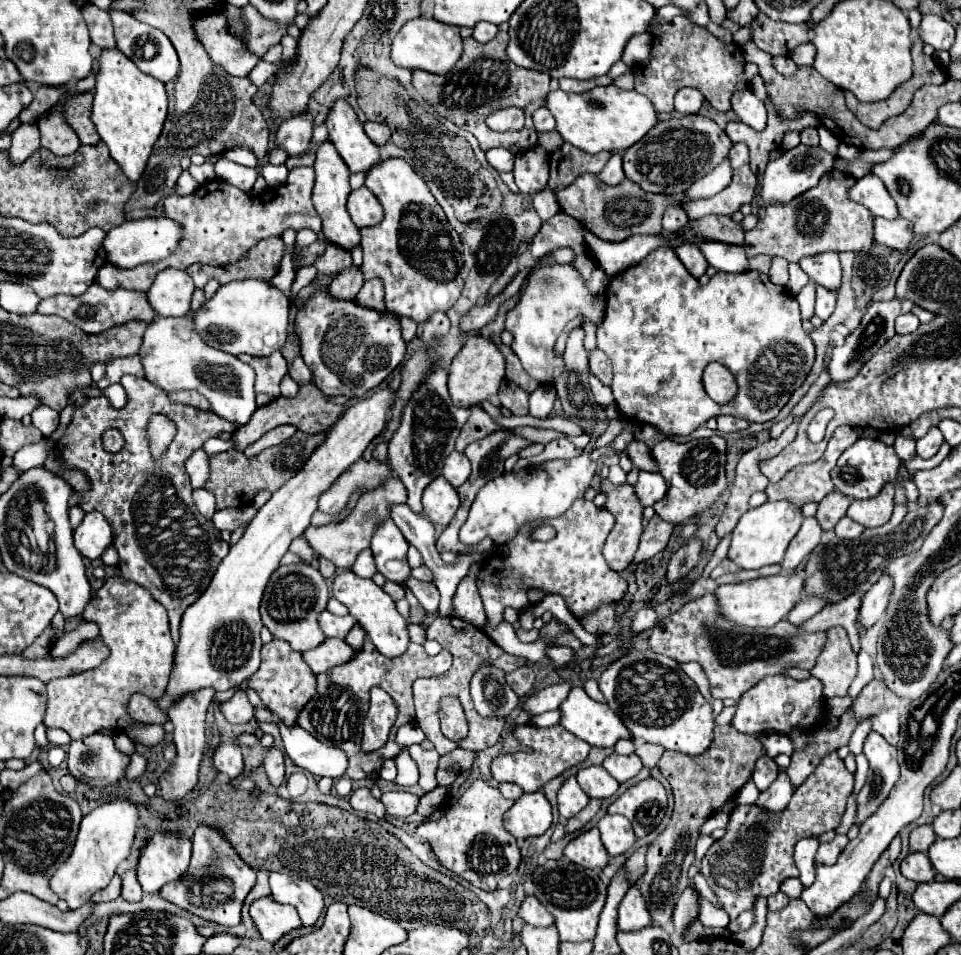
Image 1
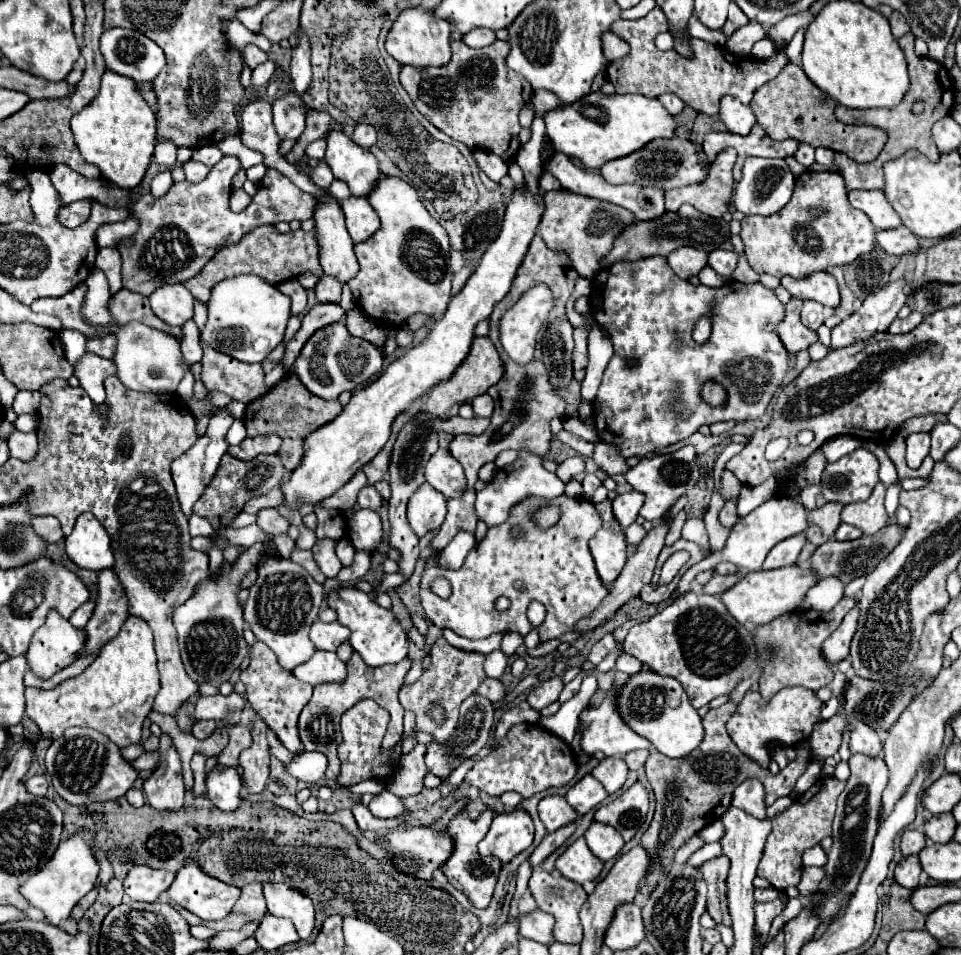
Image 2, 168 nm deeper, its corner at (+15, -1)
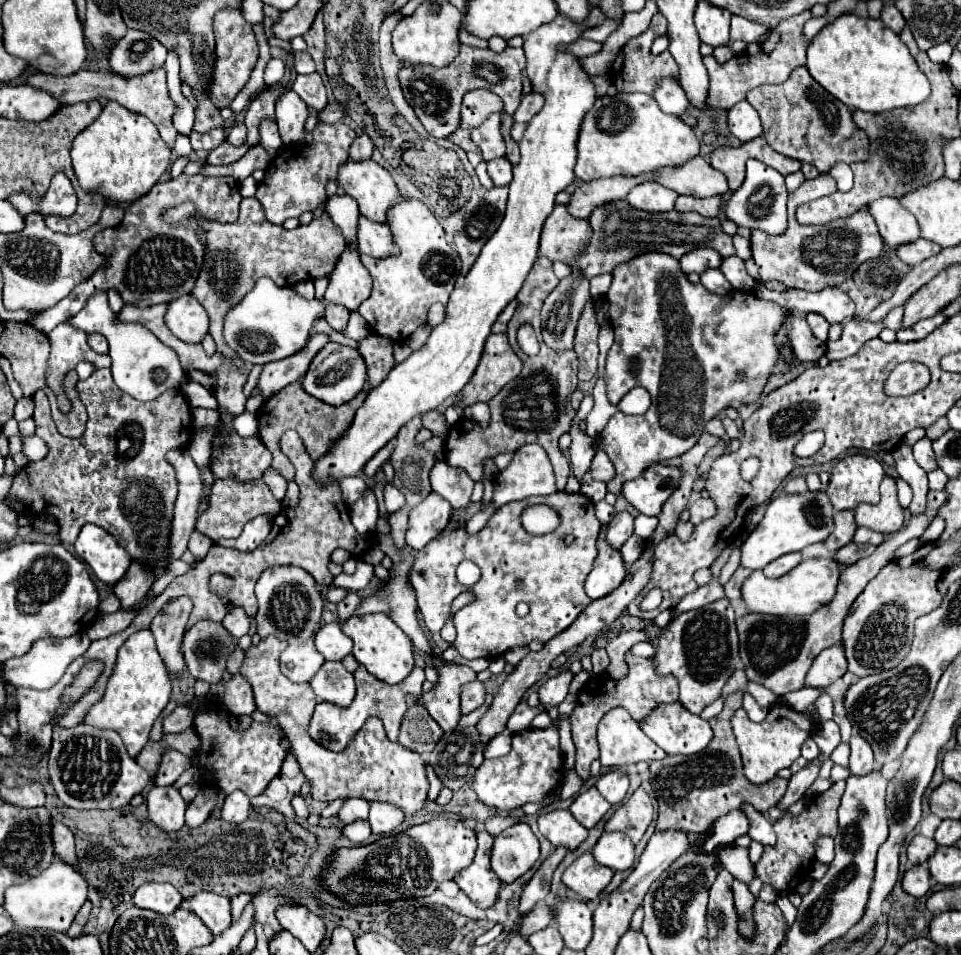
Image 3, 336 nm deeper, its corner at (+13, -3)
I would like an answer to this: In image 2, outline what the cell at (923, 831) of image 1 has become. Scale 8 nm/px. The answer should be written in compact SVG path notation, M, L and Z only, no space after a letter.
M904 831L900 837L900 851L902 855L914 855L920 853L926 845L926 835L922 831Z

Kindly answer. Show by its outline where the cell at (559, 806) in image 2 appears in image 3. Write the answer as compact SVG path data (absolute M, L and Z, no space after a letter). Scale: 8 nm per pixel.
M550 811L538 817L540 833L554 845L568 851L576 851L588 837L588 829L582 827L570 811Z

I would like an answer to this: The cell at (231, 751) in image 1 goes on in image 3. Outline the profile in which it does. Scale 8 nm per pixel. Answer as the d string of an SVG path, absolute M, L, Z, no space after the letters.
M234 791L226 797L222 807L222 819L228 823L242 823L250 815L250 799L242 791Z

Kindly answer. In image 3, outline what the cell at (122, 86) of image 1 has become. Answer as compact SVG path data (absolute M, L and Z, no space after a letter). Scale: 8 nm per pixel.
M106 103L102 115L74 139L72 163L78 185L86 193L98 193L116 203L132 203L144 197L170 169L170 147L144 115L134 115L118 103Z

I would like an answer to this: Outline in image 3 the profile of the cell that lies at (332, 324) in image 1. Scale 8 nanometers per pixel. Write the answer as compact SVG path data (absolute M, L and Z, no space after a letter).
M328 343L310 363L308 373L302 379L302 389L328 405L344 405L362 391L364 383L366 383L366 363L362 355L352 347Z

